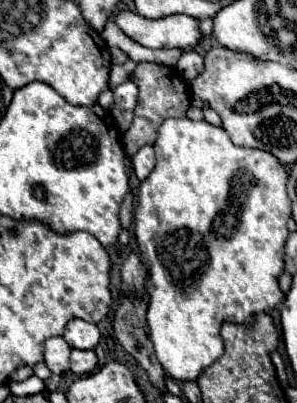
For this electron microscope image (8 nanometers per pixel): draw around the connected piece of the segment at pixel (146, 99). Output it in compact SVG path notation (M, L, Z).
M137 63L135 71L131 73L131 81L139 87L139 99L135 107L135 119L131 127L123 135L123 145L129 155L135 155L139 147L153 145L157 137L159 125L169 117L185 117L185 111L189 109L189 95L187 87L181 83L175 69L169 69L159 63Z

